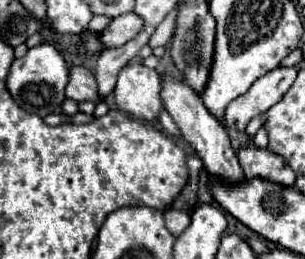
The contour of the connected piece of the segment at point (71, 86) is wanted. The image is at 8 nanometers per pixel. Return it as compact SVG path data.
M82 66L70 68L70 78L66 84L66 98L72 98L76 102L82 102L82 100L98 102L96 80L88 68L82 68Z

